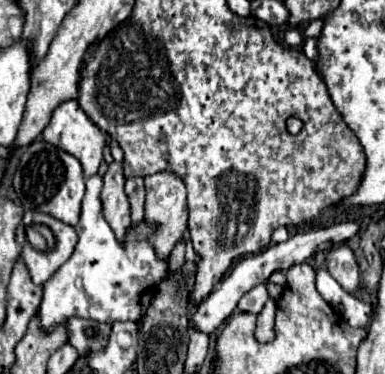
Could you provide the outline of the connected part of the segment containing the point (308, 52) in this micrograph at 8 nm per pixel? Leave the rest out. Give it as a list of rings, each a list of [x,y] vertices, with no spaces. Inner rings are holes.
[[[314,37],[304,39],[304,47],[302,47],[302,51],[304,51],[304,55],[306,55],[308,59],[312,59],[312,61],[320,59],[320,55],[318,55],[318,39],[314,39]]]

